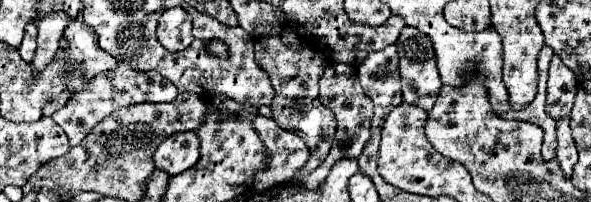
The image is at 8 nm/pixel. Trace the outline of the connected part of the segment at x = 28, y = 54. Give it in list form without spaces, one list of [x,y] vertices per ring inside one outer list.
[[[30,22],[26,24],[26,32],[24,32],[24,40],[22,40],[22,46],[18,48],[22,60],[32,60],[34,58],[34,52],[36,52],[36,24]]]

